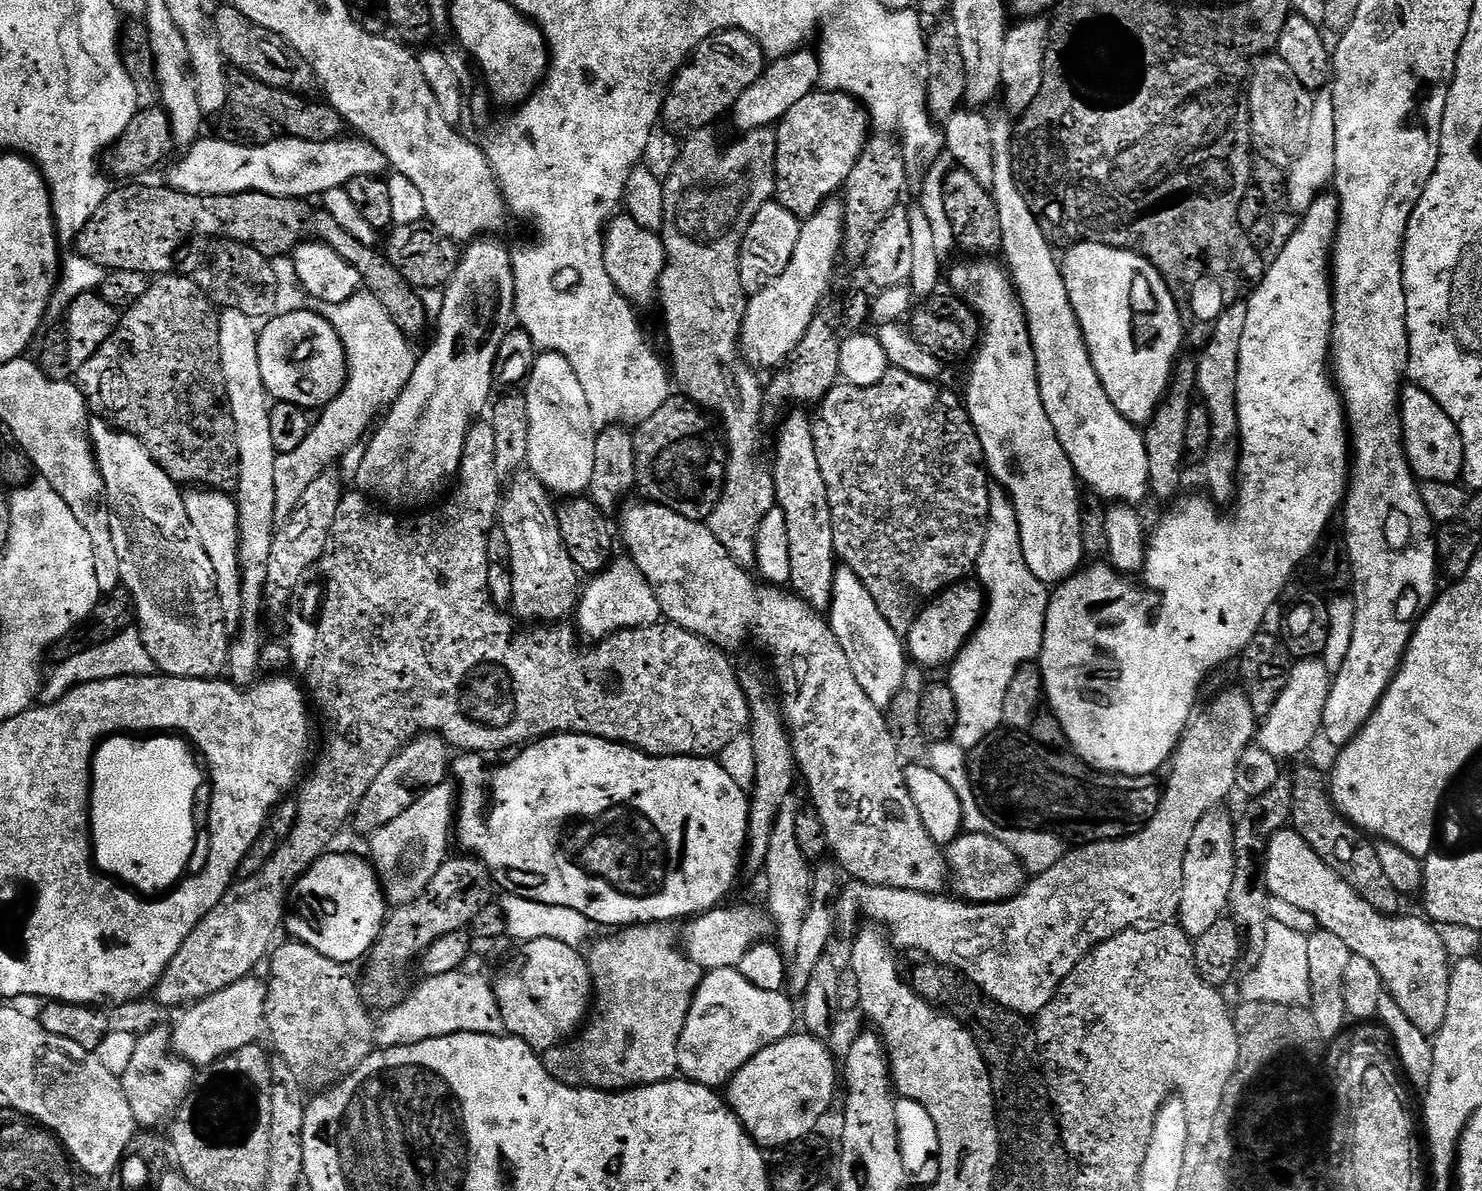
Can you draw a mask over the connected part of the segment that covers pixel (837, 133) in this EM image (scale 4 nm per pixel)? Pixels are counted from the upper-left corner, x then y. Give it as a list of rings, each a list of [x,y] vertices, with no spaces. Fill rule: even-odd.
[[[814,90],[780,120],[775,133],[778,142],[775,203],[795,216],[807,218],[847,185],[850,170],[854,170],[870,139],[870,117],[863,103],[845,92]]]

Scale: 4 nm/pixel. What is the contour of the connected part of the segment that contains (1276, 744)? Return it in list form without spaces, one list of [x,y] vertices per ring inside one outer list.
[[[1323,659],[1296,660],[1278,702],[1274,702],[1259,725],[1259,748],[1277,758],[1302,755],[1311,746],[1312,739],[1321,735],[1324,727],[1322,714],[1326,710],[1326,698],[1332,689],[1332,677],[1333,673],[1324,665]]]

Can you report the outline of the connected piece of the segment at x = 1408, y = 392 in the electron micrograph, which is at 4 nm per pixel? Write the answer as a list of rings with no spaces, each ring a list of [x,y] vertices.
[[[1405,387],[1400,398],[1400,418],[1404,421],[1404,446],[1408,464],[1421,481],[1457,483],[1464,471],[1464,443],[1458,434],[1458,426],[1438,406],[1438,402],[1425,388]]]

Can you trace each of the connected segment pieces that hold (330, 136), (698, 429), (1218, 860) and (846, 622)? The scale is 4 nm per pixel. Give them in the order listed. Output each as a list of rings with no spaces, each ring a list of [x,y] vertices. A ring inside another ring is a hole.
[[[239,70],[228,77],[228,106],[226,117],[232,123],[239,139],[253,144],[269,144],[275,140],[313,140],[330,142],[345,135],[346,125],[338,110],[327,102],[319,104],[308,100],[307,95],[299,92],[287,92],[284,88],[275,88],[266,82]]]
[[[673,394],[658,414],[635,429],[636,482],[648,491],[649,501],[669,505],[691,520],[707,521],[714,506],[718,506],[728,470],[727,447],[722,446],[711,423],[709,413],[700,405],[683,394]]]
[[[1224,811],[1207,812],[1202,822],[1194,826],[1194,838],[1190,838],[1190,846],[1186,854],[1184,893],[1178,923],[1184,933],[1193,938],[1206,934],[1206,930],[1210,930],[1210,926],[1214,926],[1214,922],[1218,922],[1228,912],[1230,886],[1234,886],[1236,877],[1236,820],[1230,813]]]
[[[845,566],[836,570],[830,623],[842,650],[846,650],[846,658],[850,658],[850,668],[858,678],[858,686],[866,690],[866,698],[870,698],[870,702],[881,710],[891,709],[896,695],[904,687],[904,674],[910,667],[906,644],[892,629],[890,622],[886,622],[878,602],[874,602],[862,578]]]

